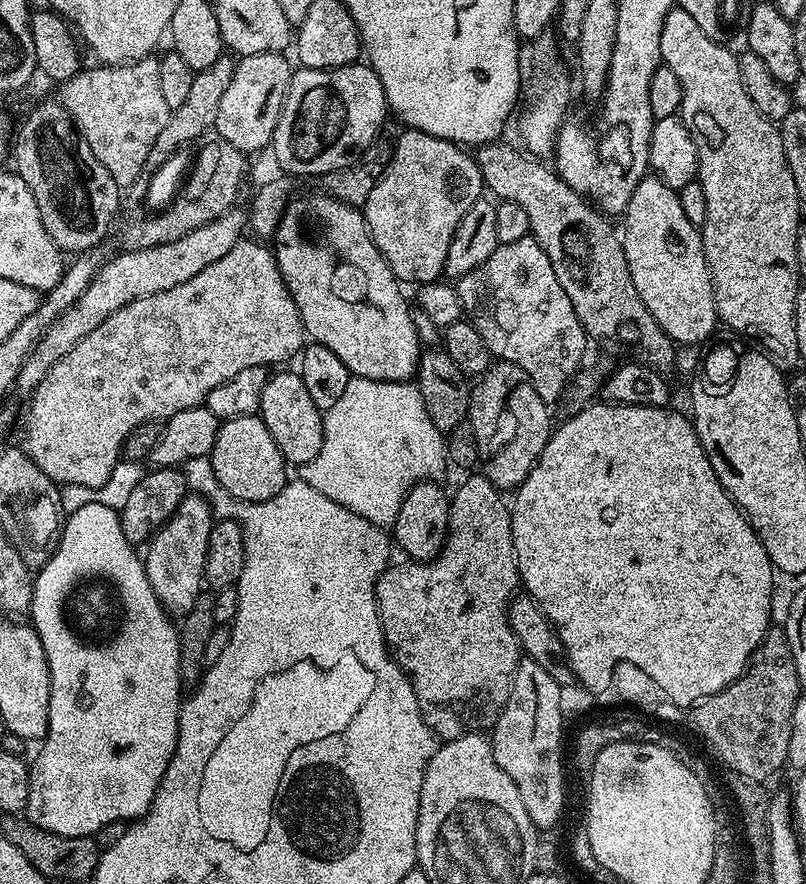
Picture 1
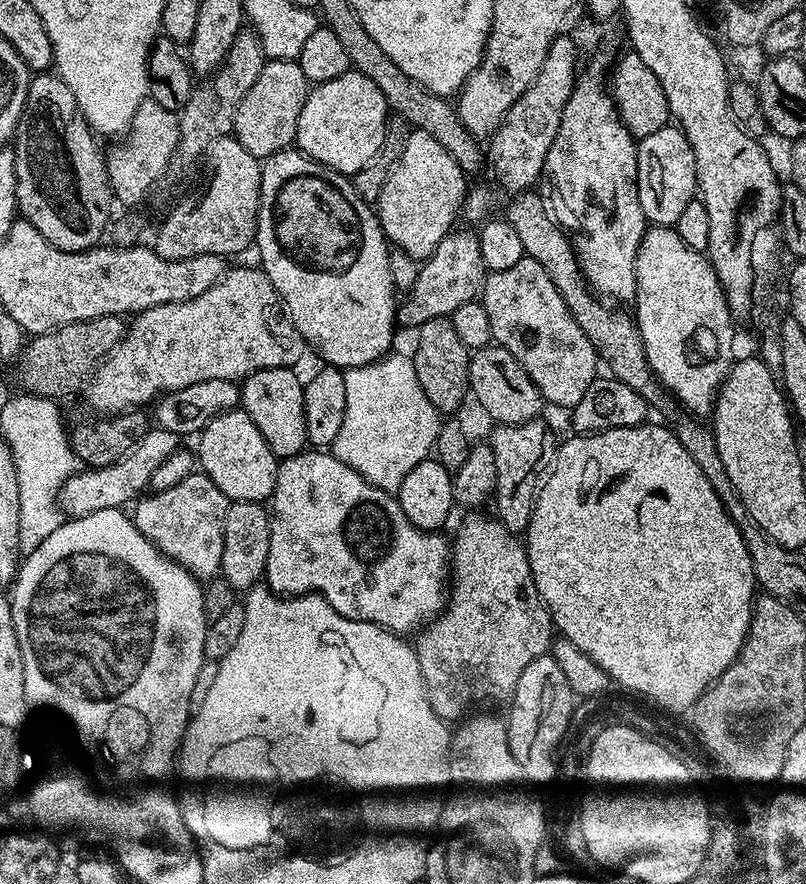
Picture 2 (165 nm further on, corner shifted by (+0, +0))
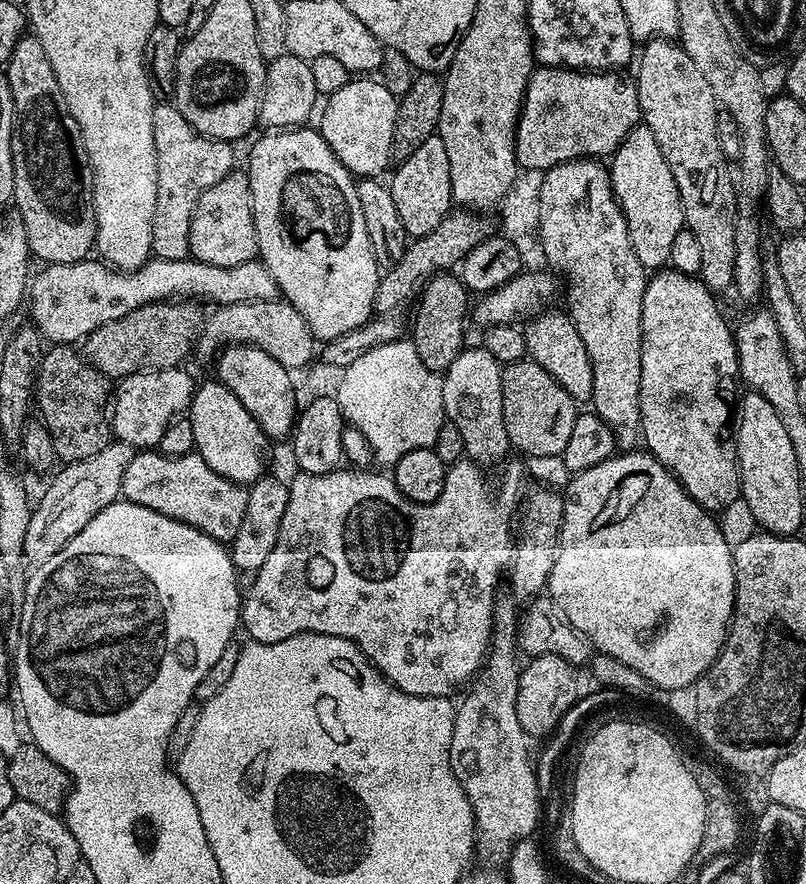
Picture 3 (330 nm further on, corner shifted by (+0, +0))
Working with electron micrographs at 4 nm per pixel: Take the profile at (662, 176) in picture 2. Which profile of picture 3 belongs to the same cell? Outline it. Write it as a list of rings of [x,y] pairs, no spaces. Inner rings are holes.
[[[643,122],[632,128],[618,150],[612,153],[610,175],[612,193],[624,212],[630,230],[630,246],[634,246],[638,262],[642,262],[645,270],[663,269],[668,264],[674,237],[686,225],[674,174],[670,174],[670,166],[666,166],[666,158],[662,158],[662,150],[658,150],[653,132]]]

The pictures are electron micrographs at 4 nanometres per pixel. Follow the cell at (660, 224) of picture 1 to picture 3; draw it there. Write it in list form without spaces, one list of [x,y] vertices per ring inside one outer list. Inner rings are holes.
[[[660,270],[656,276],[647,281],[644,286],[642,298],[642,378],[640,379],[640,431],[642,444],[646,451],[659,462],[672,477],[680,483],[703,508],[713,514],[720,514],[723,508],[728,508],[732,503],[737,503],[740,496],[740,467],[736,461],[736,437],[734,435],[734,409],[738,404],[738,377],[740,363],[736,357],[736,338],[733,329],[728,328],[720,308],[716,305],[717,297],[712,293],[704,281],[696,276],[684,276],[675,270]]]

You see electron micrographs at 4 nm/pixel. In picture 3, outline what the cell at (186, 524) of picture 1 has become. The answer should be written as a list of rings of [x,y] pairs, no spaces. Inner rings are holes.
[[[140,450],[133,455],[130,466],[126,466],[126,474],[122,474],[120,495],[129,504],[146,506],[166,518],[194,526],[202,530],[202,534],[228,546],[242,527],[248,488],[222,478],[222,474],[214,474],[195,450],[185,456],[164,456],[159,450]]]

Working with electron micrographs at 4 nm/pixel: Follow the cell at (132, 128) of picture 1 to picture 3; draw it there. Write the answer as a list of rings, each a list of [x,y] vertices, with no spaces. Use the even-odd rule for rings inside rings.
[[[157,103],[152,109],[154,118],[154,150],[158,158],[158,202],[152,223],[152,256],[158,260],[189,259],[188,235],[190,218],[198,198],[214,182],[222,182],[233,170],[236,156],[227,140],[209,140],[198,134],[186,118],[182,118],[175,103]]]

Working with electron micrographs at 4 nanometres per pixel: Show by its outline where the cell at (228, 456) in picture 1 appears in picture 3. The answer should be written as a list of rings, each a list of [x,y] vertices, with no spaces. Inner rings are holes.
[[[211,378],[205,384],[201,383],[189,406],[186,418],[194,426],[195,451],[214,470],[214,474],[222,474],[235,484],[250,486],[255,480],[265,475],[264,444],[266,437],[263,430],[250,418],[246,406],[226,390],[219,379]]]

